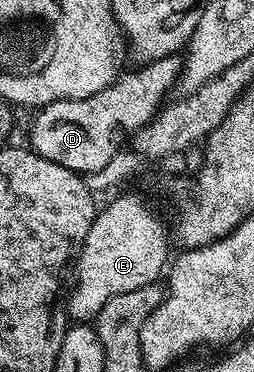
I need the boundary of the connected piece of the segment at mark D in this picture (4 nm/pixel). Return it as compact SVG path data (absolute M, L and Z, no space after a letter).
M179 54L167 55L140 65L137 71L123 74L106 89L94 93L85 99L63 99L39 108L32 119L32 128L28 131L27 142L36 154L54 161L66 169L88 176L108 166L110 159L125 146L126 140L133 133L141 131L156 118L162 104L169 98L168 90L177 86L182 70L182 59Z

